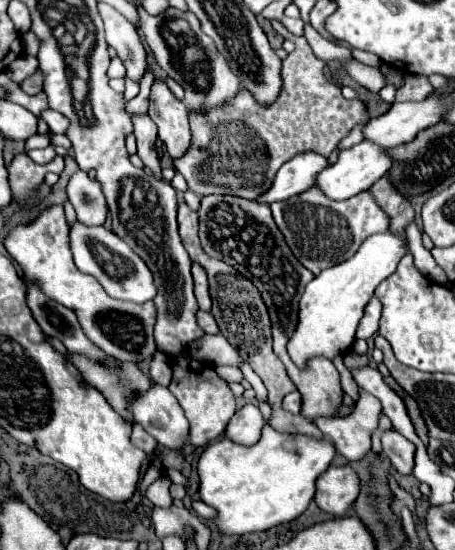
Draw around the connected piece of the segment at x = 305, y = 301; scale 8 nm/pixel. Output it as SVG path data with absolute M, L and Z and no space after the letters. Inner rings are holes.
M391 232L369 236L355 256L349 260L331 266L323 270L319 276L315 276L301 300L299 300L299 322L297 328L287 342L289 358L297 364L297 368L305 368L311 358L329 358L347 352L355 342L355 330L359 326L359 320L363 318L363 310L367 302L373 298L375 288L395 272L397 262L407 252L407 240L399 238Z

